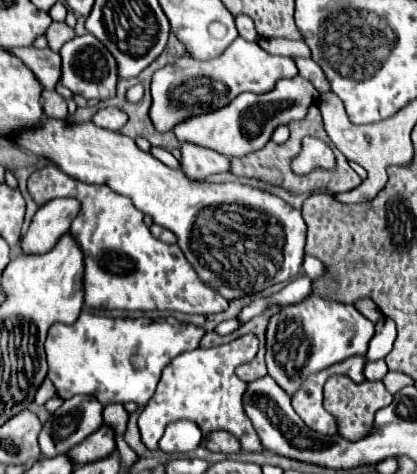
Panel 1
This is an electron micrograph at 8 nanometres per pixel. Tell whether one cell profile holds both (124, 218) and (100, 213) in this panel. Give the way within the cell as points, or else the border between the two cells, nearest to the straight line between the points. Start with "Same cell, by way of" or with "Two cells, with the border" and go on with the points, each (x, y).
Same cell, by way of (112, 216)

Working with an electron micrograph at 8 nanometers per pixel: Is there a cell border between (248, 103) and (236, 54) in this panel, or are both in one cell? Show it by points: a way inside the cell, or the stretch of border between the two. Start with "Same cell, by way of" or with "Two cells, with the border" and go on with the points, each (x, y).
Two cells, with the border (221, 108), (228, 106), (230, 102), (234, 101), (234, 98), (237, 98), (244, 92), (265, 94), (267, 91), (273, 90), (273, 87)

